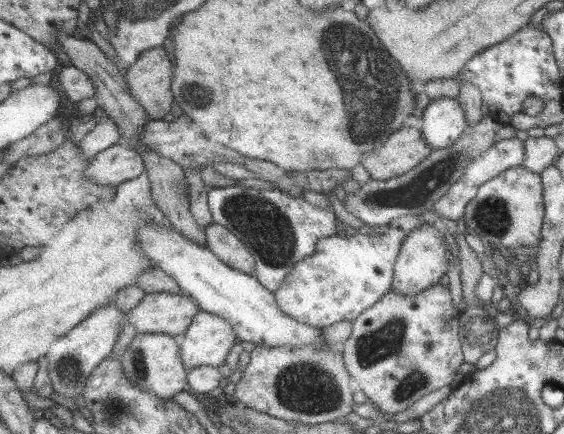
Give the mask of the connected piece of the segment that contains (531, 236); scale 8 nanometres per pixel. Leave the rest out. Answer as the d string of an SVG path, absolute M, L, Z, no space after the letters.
M522 165L503 170L478 185L476 196L466 204L463 220L467 231L475 234L487 245L530 246L540 242L540 230L544 220L544 204L539 174L526 170Z

